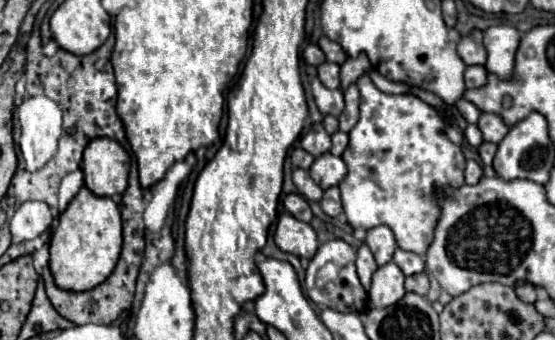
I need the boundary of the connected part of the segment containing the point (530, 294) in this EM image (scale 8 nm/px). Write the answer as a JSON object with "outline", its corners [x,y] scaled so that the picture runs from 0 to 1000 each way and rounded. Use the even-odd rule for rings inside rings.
{"outline":[[[933,835],[933,841],[930,841],[930,871],[933,871],[941,888],[962,894],[962,888],[966,888],[966,847],[962,847],[959,835]]]}

